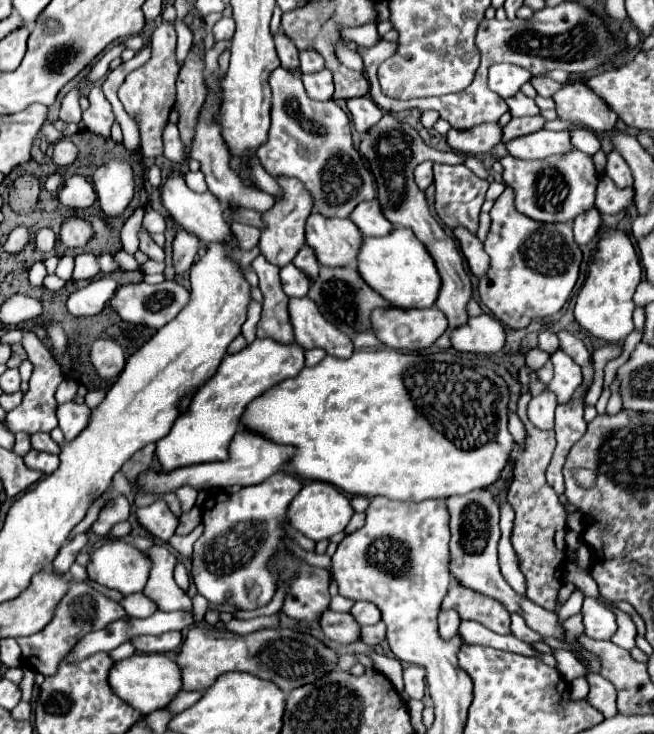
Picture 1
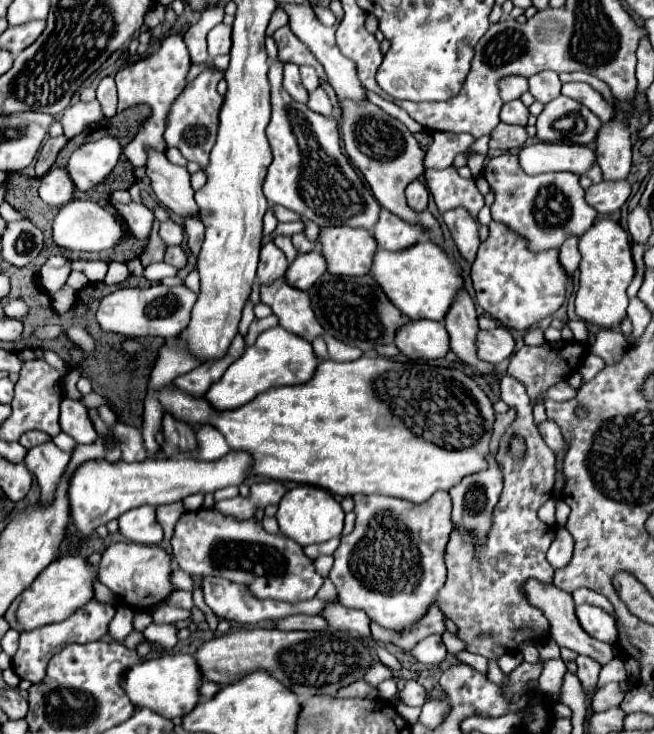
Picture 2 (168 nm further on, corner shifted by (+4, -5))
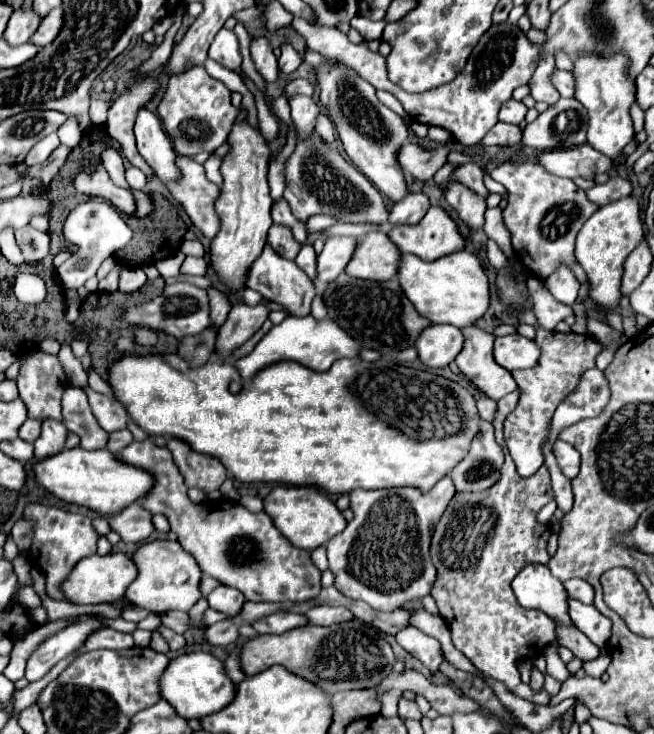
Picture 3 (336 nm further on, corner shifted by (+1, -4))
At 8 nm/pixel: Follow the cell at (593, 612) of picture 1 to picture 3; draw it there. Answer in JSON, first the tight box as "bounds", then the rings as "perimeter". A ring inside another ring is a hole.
{"bounds":[570,599,612,647],"perimeter":[[[570,599],[570,619],[572,623],[598,647],[606,647],[608,637],[612,635],[612,621],[602,615],[594,605],[584,605],[576,599]]]}

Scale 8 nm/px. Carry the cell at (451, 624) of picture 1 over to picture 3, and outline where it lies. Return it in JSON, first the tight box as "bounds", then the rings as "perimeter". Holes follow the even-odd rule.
{"bounds":[396,627,444,671],"perimeter":[[[406,627],[404,631],[400,631],[396,635],[396,641],[412,655],[416,657],[420,663],[424,663],[428,669],[436,671],[440,667],[440,663],[444,661],[444,655],[442,655],[442,647],[440,643],[430,637],[430,635],[424,635],[422,631],[418,631],[416,627]]]}

